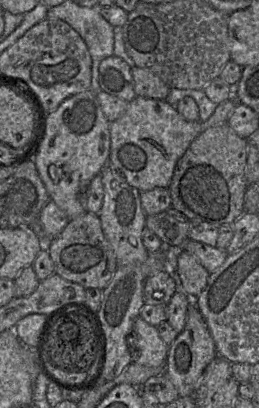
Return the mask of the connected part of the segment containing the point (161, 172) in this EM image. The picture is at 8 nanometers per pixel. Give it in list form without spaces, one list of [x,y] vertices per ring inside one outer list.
[[[136,96],[125,112],[110,124],[110,154],[107,167],[120,174],[140,192],[168,188],[176,164],[190,144],[205,130],[227,123],[237,100],[232,97],[216,106],[206,121],[188,121],[165,100]]]

